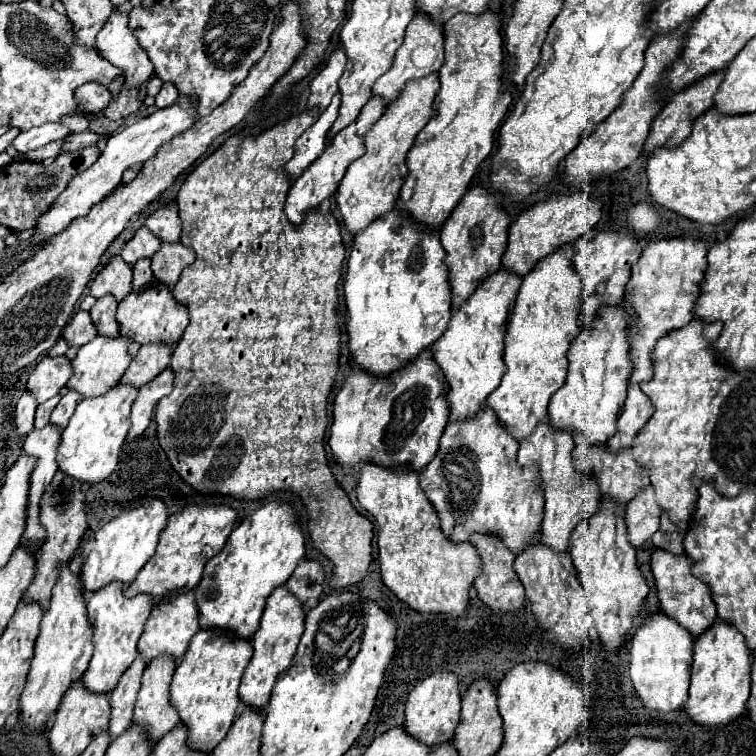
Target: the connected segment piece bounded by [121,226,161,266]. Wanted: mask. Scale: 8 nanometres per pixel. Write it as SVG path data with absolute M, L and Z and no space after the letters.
M143 226L125 244L125 248L121 250L121 258L125 258L129 266L135 266L135 262L139 262L141 258L153 258L159 248L161 242L157 242L157 238L153 238L153 234L149 234L149 230Z

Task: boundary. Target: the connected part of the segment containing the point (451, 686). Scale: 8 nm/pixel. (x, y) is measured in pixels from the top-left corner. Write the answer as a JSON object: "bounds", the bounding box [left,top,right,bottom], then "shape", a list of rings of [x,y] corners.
{"bounds":[405,674,461,746],"shape":[[[435,674],[417,684],[405,704],[405,732],[427,746],[441,746],[453,738],[453,732],[459,724],[461,696],[457,688],[455,674]]]}

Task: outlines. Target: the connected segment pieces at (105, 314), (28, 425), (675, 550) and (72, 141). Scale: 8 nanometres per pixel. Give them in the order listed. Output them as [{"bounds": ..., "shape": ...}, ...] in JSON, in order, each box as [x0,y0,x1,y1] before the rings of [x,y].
[{"bounds":[91,298,117,338],"shape":[[[99,298],[97,304],[91,308],[91,322],[97,328],[97,334],[117,338],[117,320],[115,320],[117,302],[113,298]]]},{"bounds":[15,394,37,436],"shape":[[[33,394],[21,396],[21,400],[15,406],[15,428],[19,436],[27,436],[33,430],[33,416],[35,416],[37,402],[33,402]]]},{"bounds":[653,512,683,554],"shape":[[[663,512],[663,516],[661,516],[661,528],[653,536],[653,546],[655,548],[661,548],[661,550],[667,550],[671,554],[683,554],[683,534],[669,520],[667,512]]]},{"bounds":[61,130,99,152],"shape":[[[83,130],[83,132],[73,132],[69,138],[63,140],[61,144],[61,152],[75,152],[75,150],[81,150],[81,148],[87,148],[91,144],[97,144],[99,142],[99,136],[91,130]]]}]

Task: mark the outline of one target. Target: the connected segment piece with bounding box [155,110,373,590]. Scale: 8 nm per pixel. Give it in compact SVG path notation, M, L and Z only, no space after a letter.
M303 110L285 122L269 128L263 134L257 136L247 136L245 132L231 136L219 150L215 150L211 156L207 156L195 170L187 176L183 182L179 196L177 196L177 206L179 206L179 218L183 222L183 232L181 232L181 244L189 246L195 250L197 260L193 266L185 268L177 286L173 288L173 296L177 302L181 302L189 310L189 326L185 328L185 334L181 342L175 346L175 352L171 354L171 370L175 374L173 380L173 392L157 402L155 410L155 422L157 422L157 438L161 448L165 450L171 468L197 492L203 496L213 496L213 494L223 494L239 500L259 500L265 498L267 494L273 492L295 492L299 494L305 514L307 514L307 530L311 544L333 562L333 578L329 582L331 588L341 590L353 584L359 584L367 574L369 574L369 562L371 562L371 540L373 540L373 524L369 518L361 516L355 512L351 506L347 494L339 488L335 482L327 458L325 458L325 430L327 430L327 400L335 384L335 376L339 370L339 316L337 316L337 284L341 280L341 270L343 270L343 260L345 260L345 248L341 244L341 232L337 220L327 212L321 214L319 210L313 210L307 214L305 222L301 226L293 226L285 212L285 198L289 192L289 178L283 170L285 162L293 156L293 146L295 140L303 134L305 128L309 128L317 120L315 110Z

